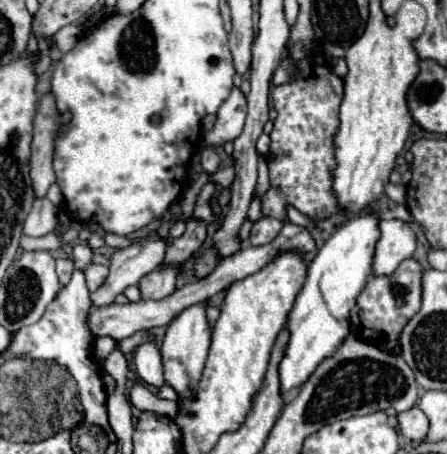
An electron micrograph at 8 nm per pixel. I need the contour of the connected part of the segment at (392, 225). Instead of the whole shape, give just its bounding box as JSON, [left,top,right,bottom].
[373,220,417,276]

